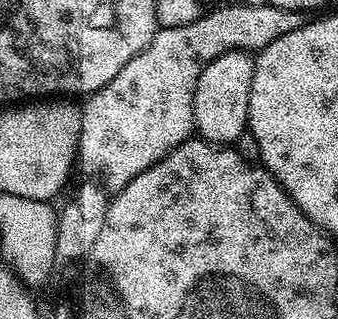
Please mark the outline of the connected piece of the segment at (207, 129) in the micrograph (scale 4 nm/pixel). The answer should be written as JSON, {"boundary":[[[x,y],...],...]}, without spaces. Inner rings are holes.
{"boundary":[[[231,50],[206,64],[202,76],[198,76],[192,105],[196,121],[194,130],[204,141],[232,144],[247,130],[250,84],[254,80],[255,67],[255,57],[247,50]]]}

